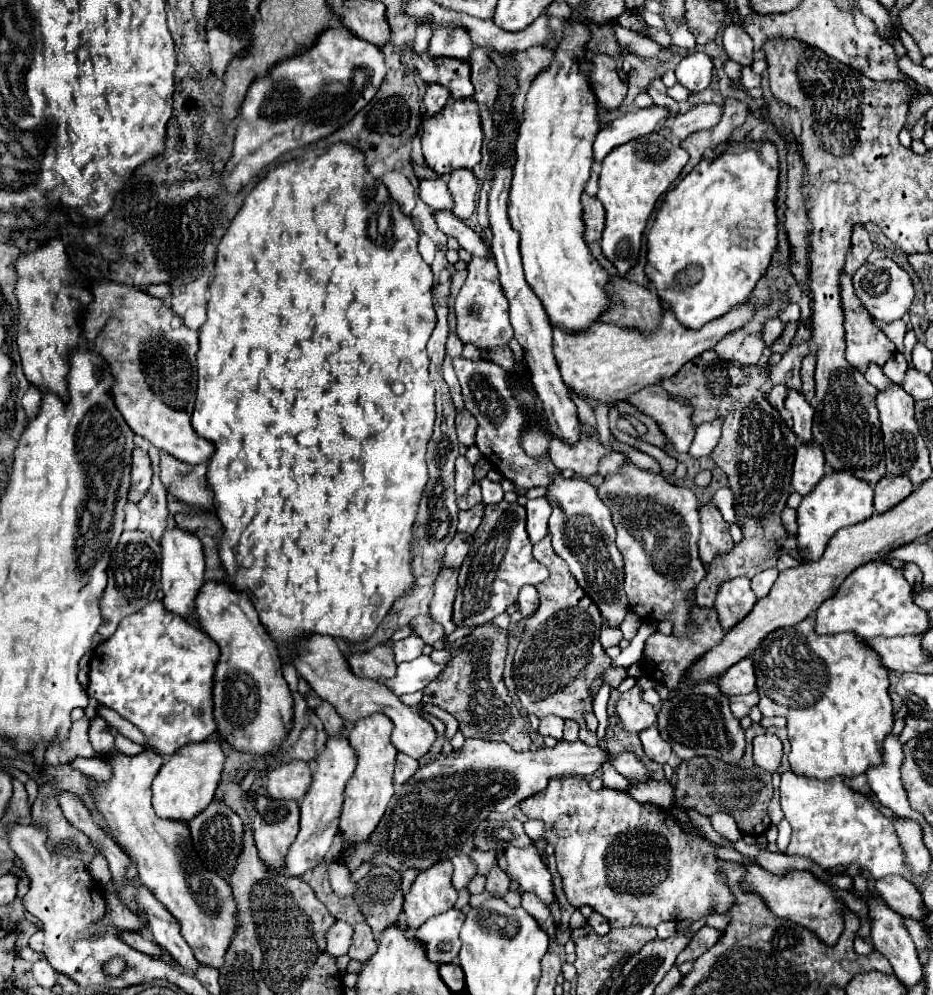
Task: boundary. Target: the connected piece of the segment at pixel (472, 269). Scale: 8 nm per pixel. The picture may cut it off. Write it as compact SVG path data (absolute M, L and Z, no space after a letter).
M471 257L467 267L467 281L461 287L455 299L457 311L457 333L463 343L473 343L479 349L491 349L499 345L507 345L513 339L513 327L509 323L507 299L501 291L501 283L497 283L497 267L493 257Z

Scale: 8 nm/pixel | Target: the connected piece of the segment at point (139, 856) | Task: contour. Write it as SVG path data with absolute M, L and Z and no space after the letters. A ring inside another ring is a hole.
M145 749L135 757L113 753L105 757L113 767L113 779L97 783L87 777L95 797L95 807L101 819L109 825L113 839L129 851L129 857L141 871L141 883L165 905L165 909L179 921L181 935L193 949L195 959L203 965L221 969L225 953L237 931L237 905L231 887L217 873L207 871L201 859L197 859L187 823L173 823L157 819L151 805L151 781L157 775L163 759L153 749Z

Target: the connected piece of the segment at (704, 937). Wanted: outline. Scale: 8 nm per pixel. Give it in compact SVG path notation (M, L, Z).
M703 925L703 927L699 929L699 933L693 937L691 945L685 947L685 951L681 951L681 955L677 957L677 963L697 959L697 957L699 957L705 949L709 949L719 937L721 937L721 931L719 931L719 929L713 929L713 927Z

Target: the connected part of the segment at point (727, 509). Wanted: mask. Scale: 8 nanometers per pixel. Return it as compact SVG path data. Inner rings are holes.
M723 487L719 489L715 495L713 495L713 503L717 503L717 507L721 509L723 517L729 521L729 523L735 523L735 525L741 525L737 515L735 515L735 509L733 509L733 491L729 487Z

